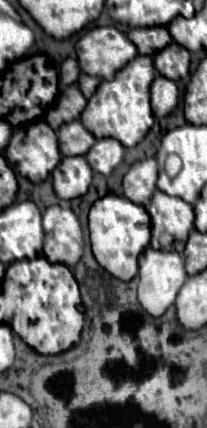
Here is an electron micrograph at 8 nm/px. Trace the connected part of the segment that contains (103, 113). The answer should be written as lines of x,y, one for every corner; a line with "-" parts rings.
137,55
125,69
115,73
115,79
101,81
97,93
87,101
85,111
81,113
81,123
97,137
113,137
125,147
135,147
153,125
153,111
149,101
149,85
155,77
153,59

